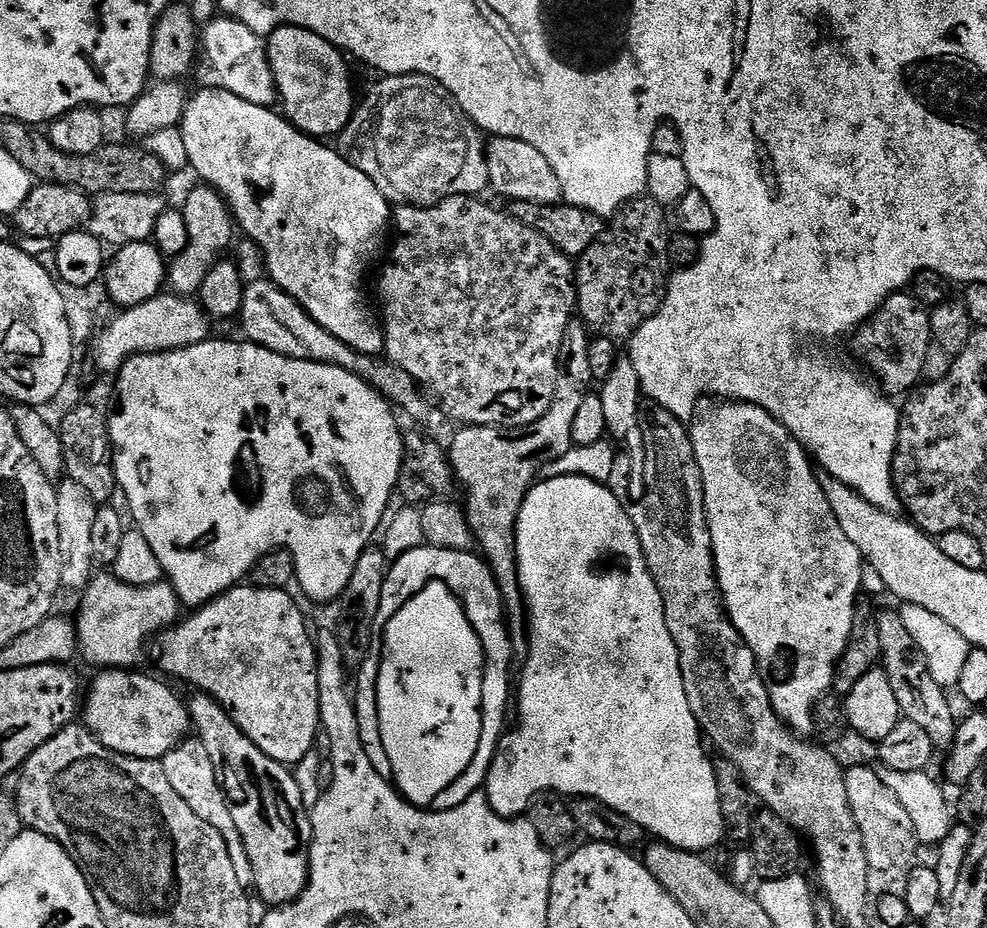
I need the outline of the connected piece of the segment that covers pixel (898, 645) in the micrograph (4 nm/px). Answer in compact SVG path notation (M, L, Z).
M881 611L878 615L878 646L880 647L880 664L886 678L890 678L890 686L894 689L894 698L898 698L901 717L917 726L922 726L930 737L933 749L951 749L956 741L958 715L948 701L949 693L938 682L934 682L934 674L930 674L930 666L918 650L910 630L906 630L906 622L902 622L899 611Z

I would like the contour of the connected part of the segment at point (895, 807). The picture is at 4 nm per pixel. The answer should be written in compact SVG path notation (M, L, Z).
M860 764L857 768L845 771L846 798L850 798L850 810L854 814L854 822L858 822L858 830L862 834L862 846L866 846L866 862L872 872L890 870L891 867L903 868L911 865L916 856L918 841L914 822L910 822L910 814L906 814L906 806L894 798L894 790L890 790L888 780L880 777L872 768Z

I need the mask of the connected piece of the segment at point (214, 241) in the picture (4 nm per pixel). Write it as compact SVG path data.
M197 183L197 188L192 188L188 192L188 197L184 200L182 211L186 222L188 242L186 250L178 254L167 265L166 284L175 295L195 297L199 293L202 282L206 282L206 274L214 270L218 261L225 259L224 252L233 247L232 240L232 212L228 209L228 204L215 192L215 187L207 183Z

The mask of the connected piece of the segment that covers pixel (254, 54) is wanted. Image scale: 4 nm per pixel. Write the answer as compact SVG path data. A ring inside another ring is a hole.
M217 18L207 25L202 36L202 52L212 63L216 71L219 87L230 94L238 94L238 98L246 98L246 102L254 102L254 106L272 108L277 103L276 79L268 61L268 45L265 37L254 34L250 26L240 20Z

